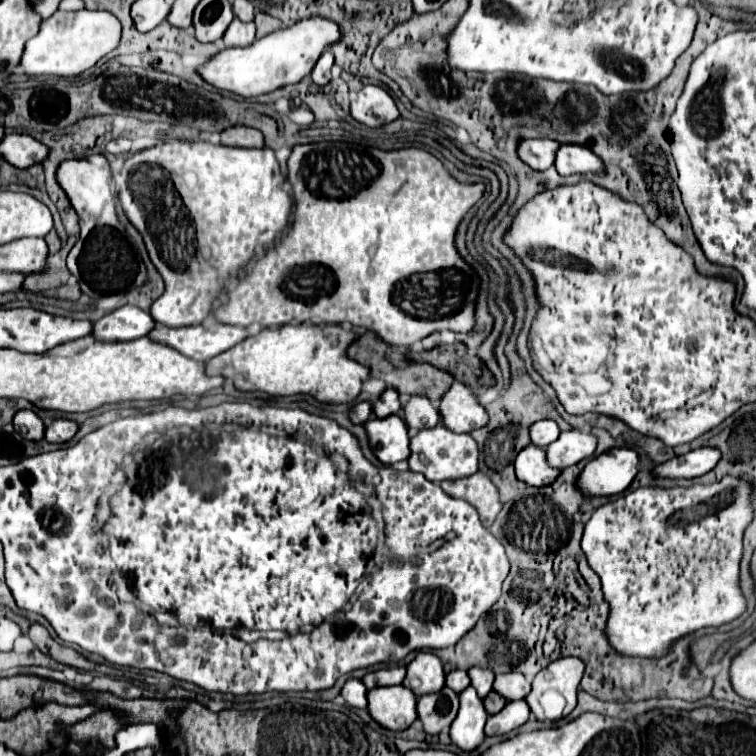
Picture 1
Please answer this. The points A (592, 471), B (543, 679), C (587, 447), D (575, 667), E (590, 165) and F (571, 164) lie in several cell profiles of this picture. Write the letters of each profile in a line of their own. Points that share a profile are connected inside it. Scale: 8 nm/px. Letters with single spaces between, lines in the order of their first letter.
A
B D
C
E F

